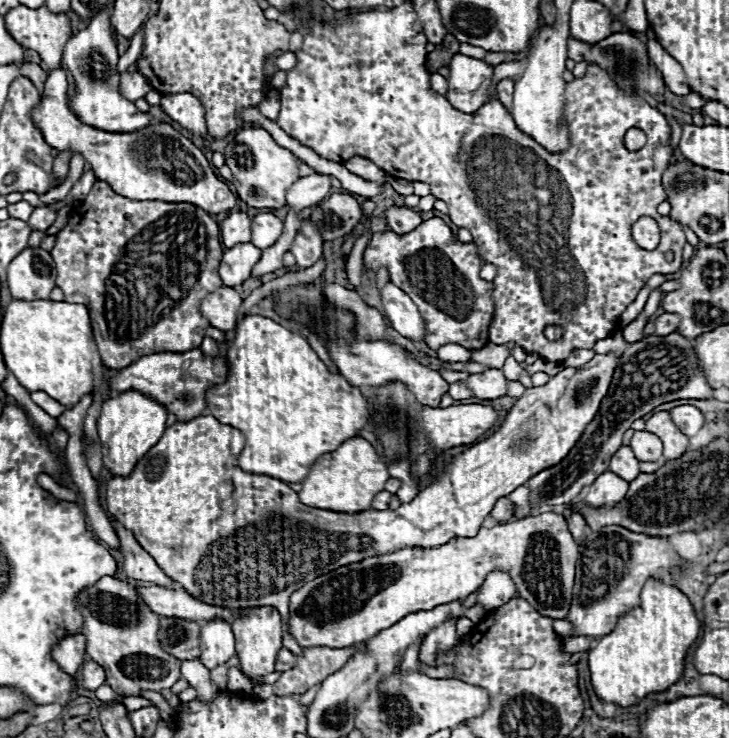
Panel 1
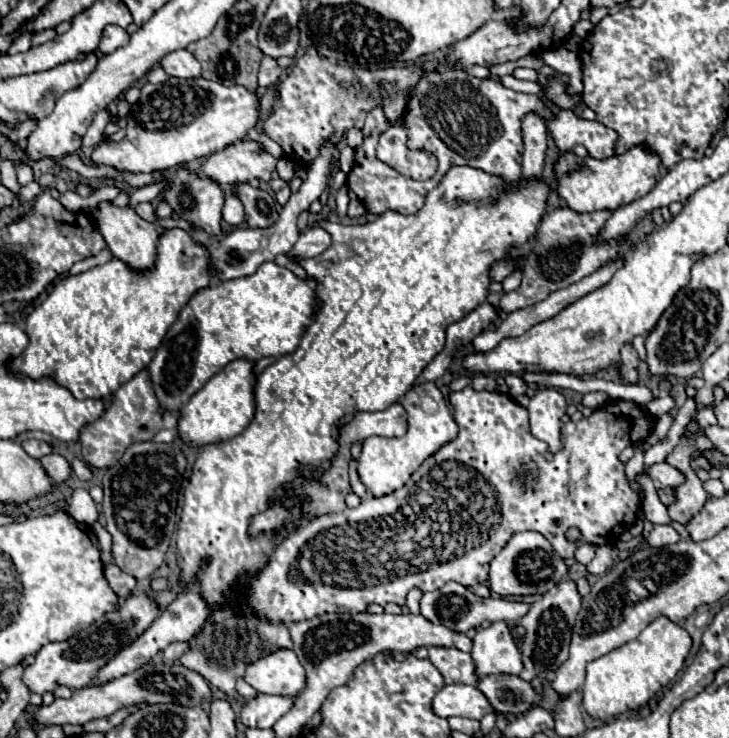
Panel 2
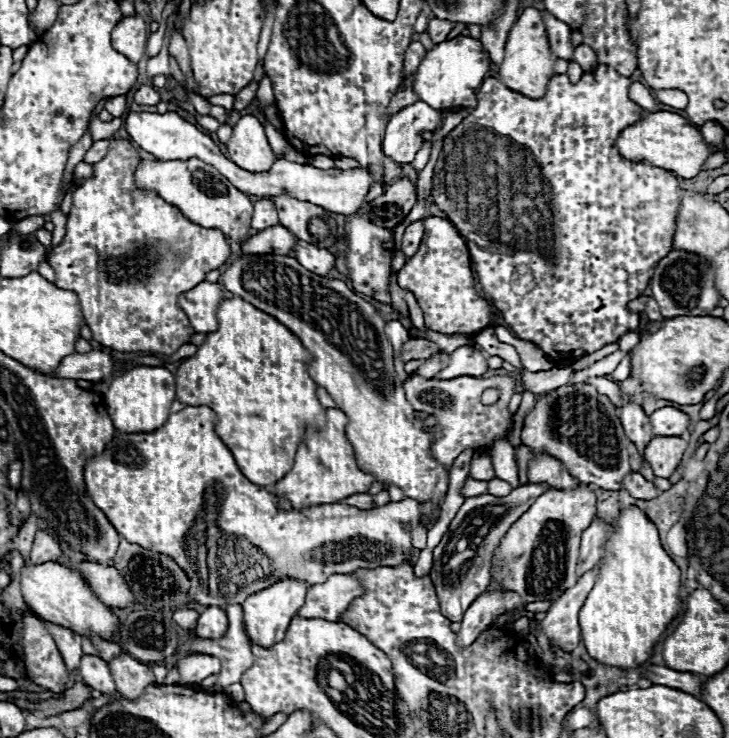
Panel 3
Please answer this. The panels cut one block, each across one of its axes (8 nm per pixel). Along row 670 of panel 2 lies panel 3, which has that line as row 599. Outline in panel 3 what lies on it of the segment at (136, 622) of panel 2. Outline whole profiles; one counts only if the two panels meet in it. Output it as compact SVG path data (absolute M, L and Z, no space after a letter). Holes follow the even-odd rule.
M44 562L32 566L24 564L20 568L20 590L30 610L40 618L70 628L76 634L90 636L92 632L96 632L104 640L114 640L114 634L118 630L116 614L94 596L90 586L72 568L66 568L58 562Z

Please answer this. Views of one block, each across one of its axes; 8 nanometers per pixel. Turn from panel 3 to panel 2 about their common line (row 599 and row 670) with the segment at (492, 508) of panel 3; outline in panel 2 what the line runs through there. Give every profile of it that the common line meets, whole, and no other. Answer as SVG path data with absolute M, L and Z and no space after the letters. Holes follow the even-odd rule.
M430 648L430 662L438 668L438 672L444 676L446 684L472 684L476 686L476 664L468 652L456 650L456 648Z

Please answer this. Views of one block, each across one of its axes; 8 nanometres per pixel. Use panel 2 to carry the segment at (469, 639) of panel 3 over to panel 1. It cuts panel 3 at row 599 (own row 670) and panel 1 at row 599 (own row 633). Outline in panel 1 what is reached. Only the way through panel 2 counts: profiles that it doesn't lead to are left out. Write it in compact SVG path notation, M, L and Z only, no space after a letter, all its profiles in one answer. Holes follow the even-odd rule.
M494 570L484 580L482 590L478 594L478 602L486 610L496 610L498 606L506 604L514 596L516 596L516 586L514 586L510 574L504 574L504 570Z

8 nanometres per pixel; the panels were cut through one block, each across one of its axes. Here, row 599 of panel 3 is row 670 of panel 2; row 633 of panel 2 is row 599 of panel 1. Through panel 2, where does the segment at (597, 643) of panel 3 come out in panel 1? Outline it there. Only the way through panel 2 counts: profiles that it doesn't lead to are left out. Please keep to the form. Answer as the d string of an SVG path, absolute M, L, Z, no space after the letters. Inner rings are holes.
M648 580L640 598L642 604L622 616L614 632L602 636L598 646L588 654L596 696L602 702L612 702L622 708L630 708L644 696L664 692L676 684L682 678L686 654L700 634L700 620L692 604L676 586Z

